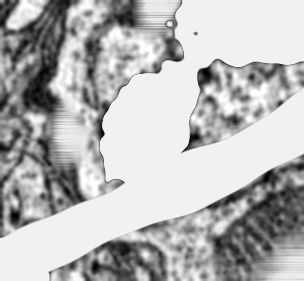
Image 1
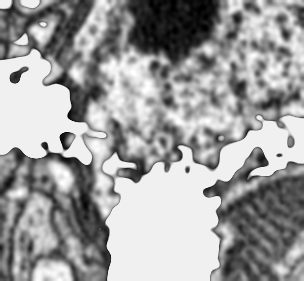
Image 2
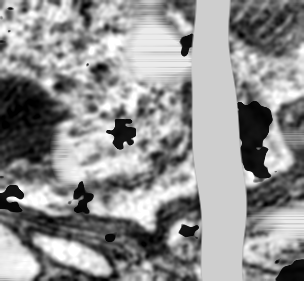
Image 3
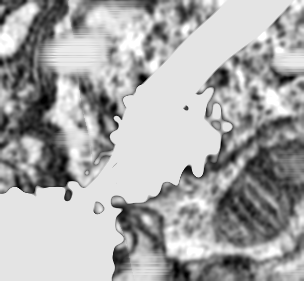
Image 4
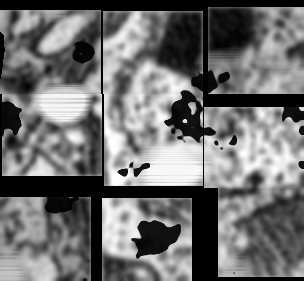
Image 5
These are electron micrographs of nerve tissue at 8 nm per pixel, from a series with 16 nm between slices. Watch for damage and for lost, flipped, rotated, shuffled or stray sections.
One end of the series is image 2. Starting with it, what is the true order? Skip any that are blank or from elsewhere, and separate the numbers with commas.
2, 3, 4, 1, 5

